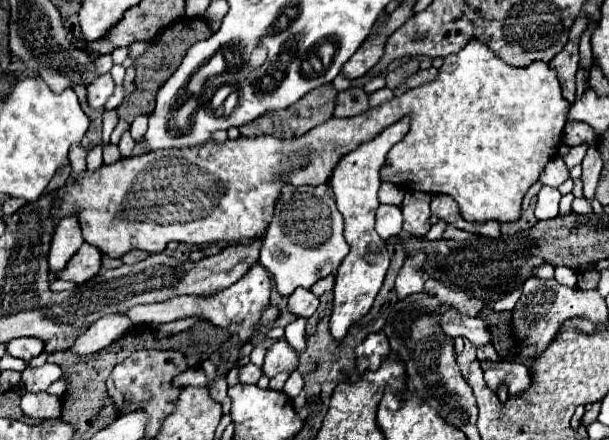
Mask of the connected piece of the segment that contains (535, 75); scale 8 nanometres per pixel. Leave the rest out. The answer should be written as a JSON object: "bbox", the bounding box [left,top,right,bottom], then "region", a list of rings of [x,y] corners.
{"bbox":[50,41,570,259],"region":[[[472,41],[462,51],[444,57],[444,65],[438,69],[438,77],[434,81],[410,89],[362,115],[348,119],[332,117],[296,139],[282,141],[270,135],[240,135],[238,139],[226,139],[224,143],[208,139],[206,143],[194,147],[156,149],[138,157],[118,159],[112,165],[102,165],[98,171],[84,171],[72,183],[60,187],[50,213],[54,225],[68,215],[76,215],[84,241],[114,259],[130,253],[132,249],[162,253],[170,241],[188,245],[218,241],[248,243],[266,231],[272,221],[276,201],[282,195],[282,187],[292,183],[294,175],[308,169],[308,185],[318,187],[328,183],[334,167],[344,155],[360,147],[360,143],[372,141],[398,119],[410,117],[410,131],[389,151],[387,163],[380,169],[380,179],[394,185],[406,185],[402,189],[408,191],[450,195],[460,205],[466,221],[514,223],[522,217],[522,199],[526,191],[538,181],[540,171],[550,159],[554,159],[558,147],[562,145],[562,129],[566,125],[568,107],[570,103],[560,93],[556,71],[548,63],[536,61],[528,67],[516,69],[506,65],[484,43]]]}

